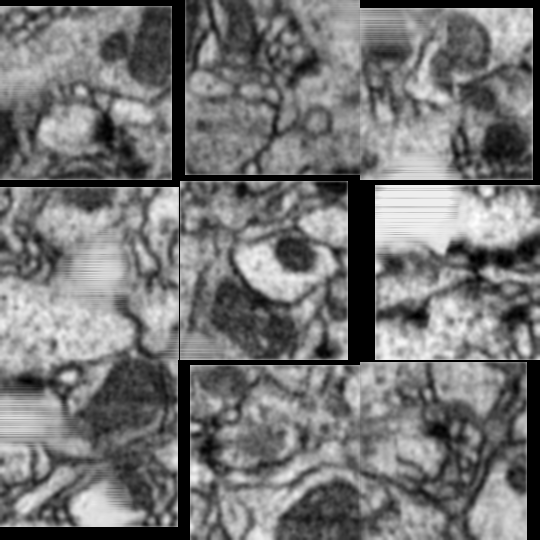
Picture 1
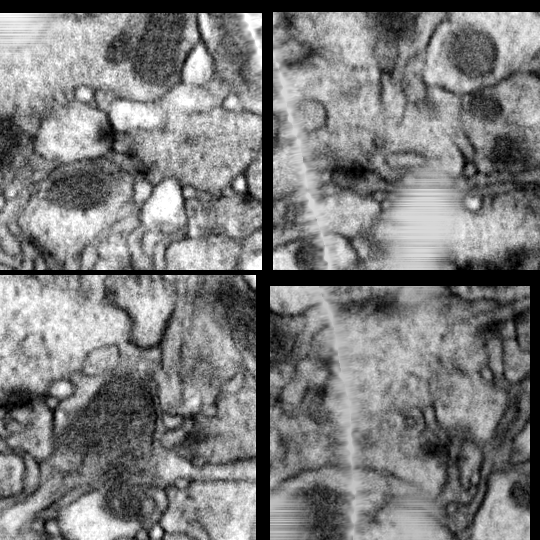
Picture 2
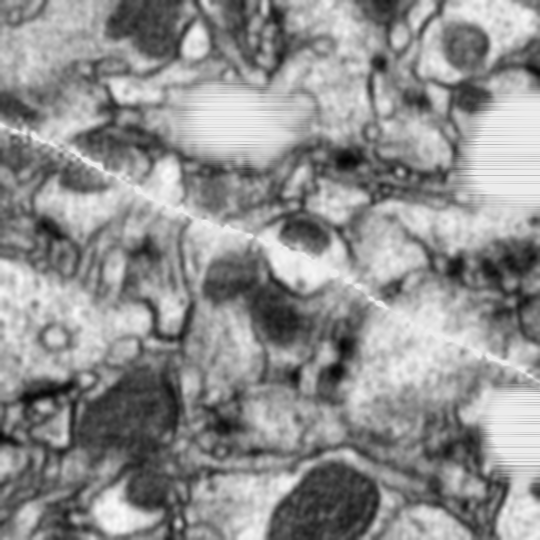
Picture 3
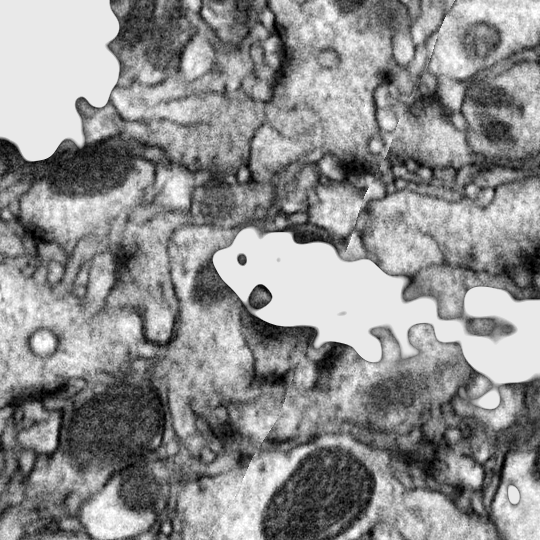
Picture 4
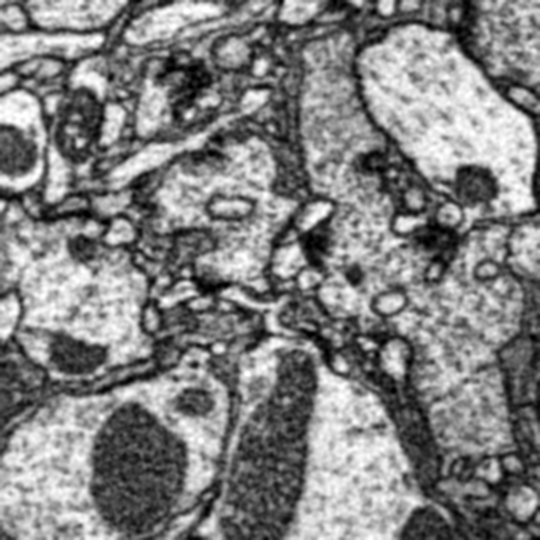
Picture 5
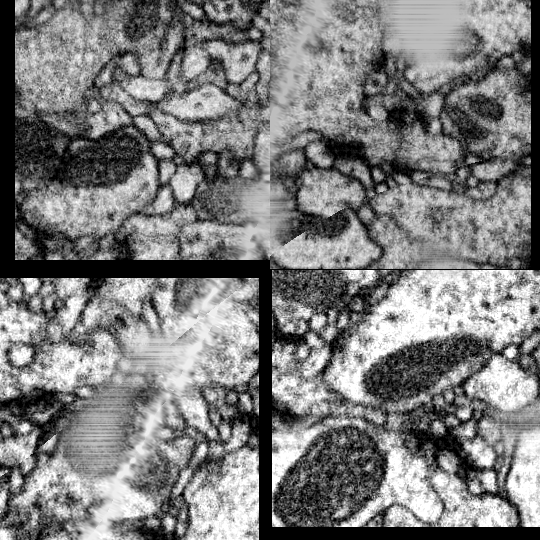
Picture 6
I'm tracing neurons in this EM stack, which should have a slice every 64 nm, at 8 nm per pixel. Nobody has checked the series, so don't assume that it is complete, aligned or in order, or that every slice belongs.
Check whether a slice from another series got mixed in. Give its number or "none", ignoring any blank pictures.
5

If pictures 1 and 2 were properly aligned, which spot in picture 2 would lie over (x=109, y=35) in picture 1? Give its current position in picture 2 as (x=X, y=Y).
(x=111, y=38)

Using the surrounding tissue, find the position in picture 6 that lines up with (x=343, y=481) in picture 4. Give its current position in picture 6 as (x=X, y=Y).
(x=356, y=461)

